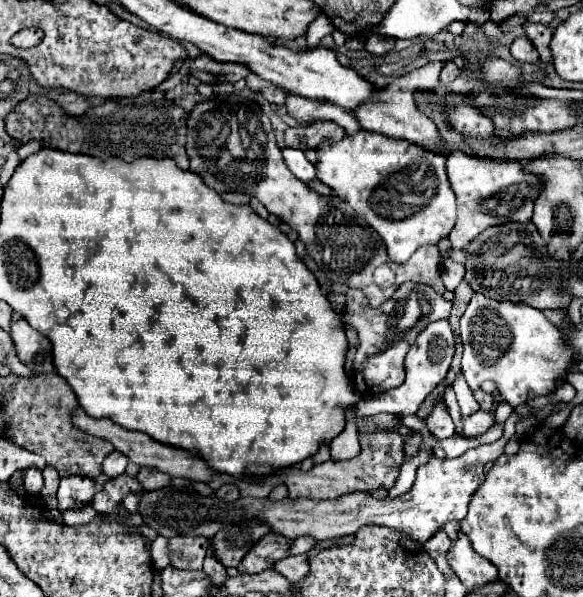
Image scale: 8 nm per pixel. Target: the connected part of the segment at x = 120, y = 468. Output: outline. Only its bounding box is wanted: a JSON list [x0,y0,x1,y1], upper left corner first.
[103,451,129,477]

